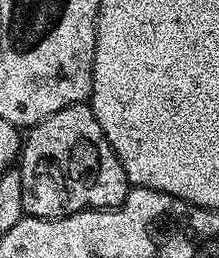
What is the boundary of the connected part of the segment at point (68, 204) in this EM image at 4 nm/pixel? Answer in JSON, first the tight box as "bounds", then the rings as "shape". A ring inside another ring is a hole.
{"bounds":[17,104,126,218],"shape":[[[89,104],[60,108],[60,112],[52,112],[29,127],[17,169],[22,177],[24,211],[32,218],[63,218],[81,210],[104,210],[126,199],[126,173]]]}

